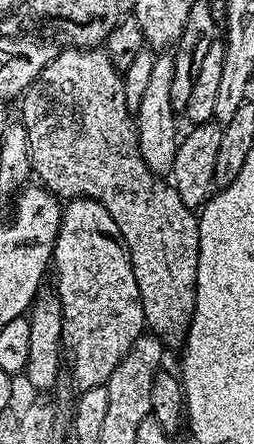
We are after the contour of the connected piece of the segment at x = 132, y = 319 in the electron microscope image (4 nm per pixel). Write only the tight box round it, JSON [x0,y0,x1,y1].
[51,198,146,390]

